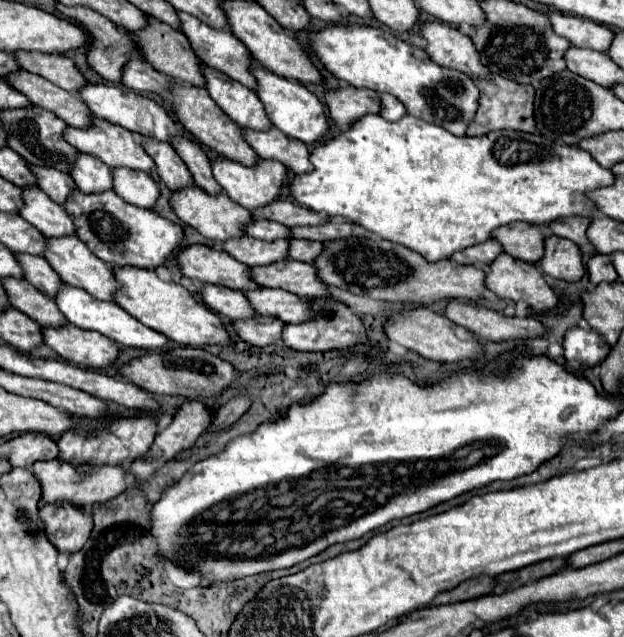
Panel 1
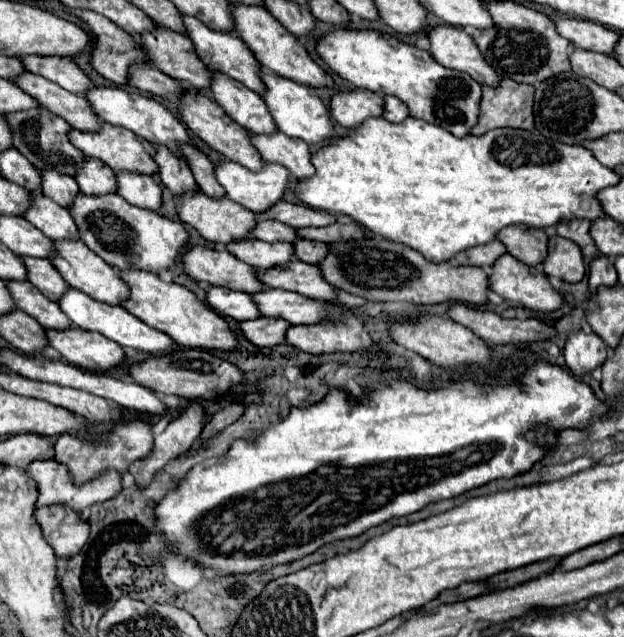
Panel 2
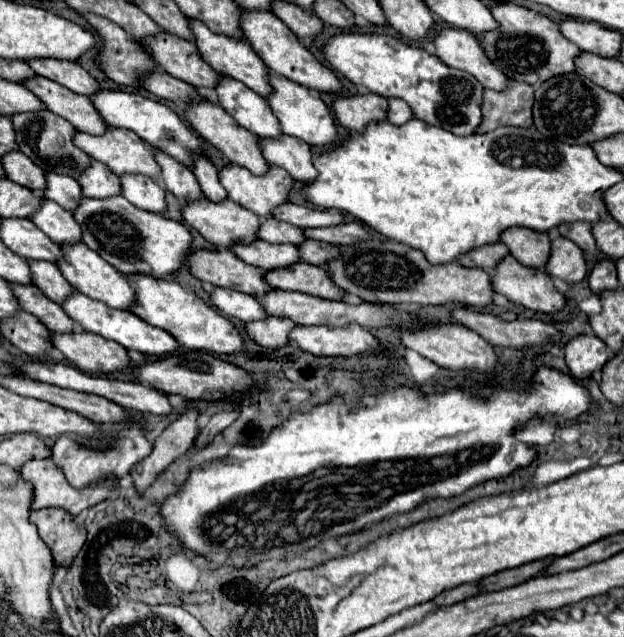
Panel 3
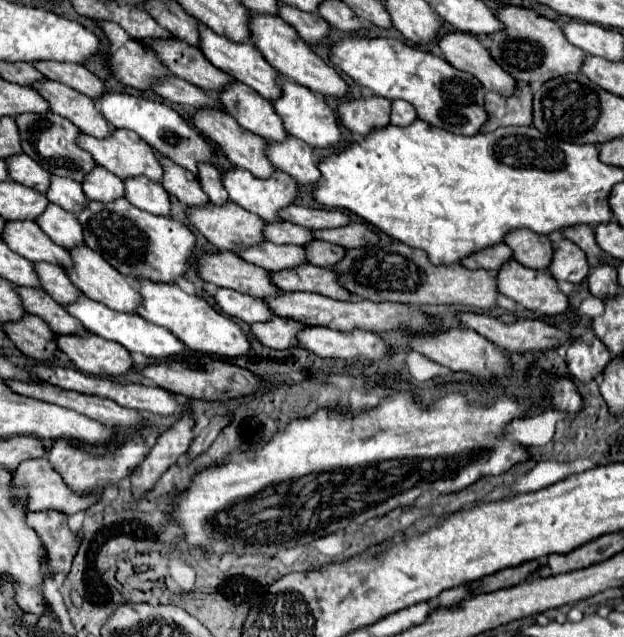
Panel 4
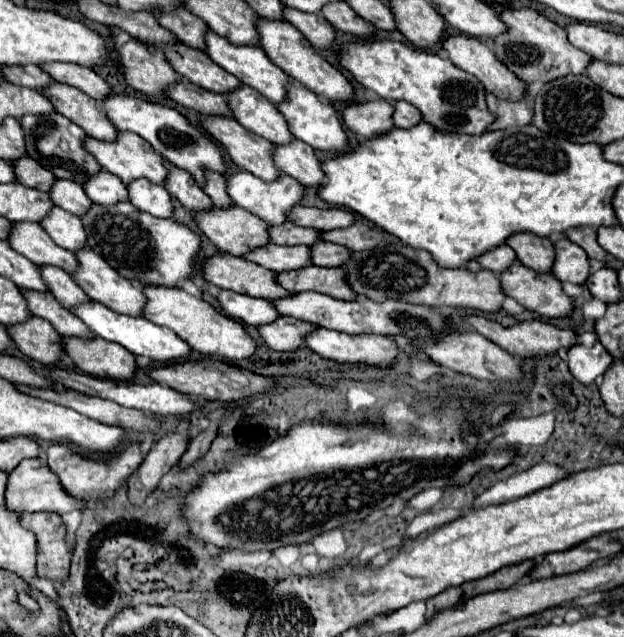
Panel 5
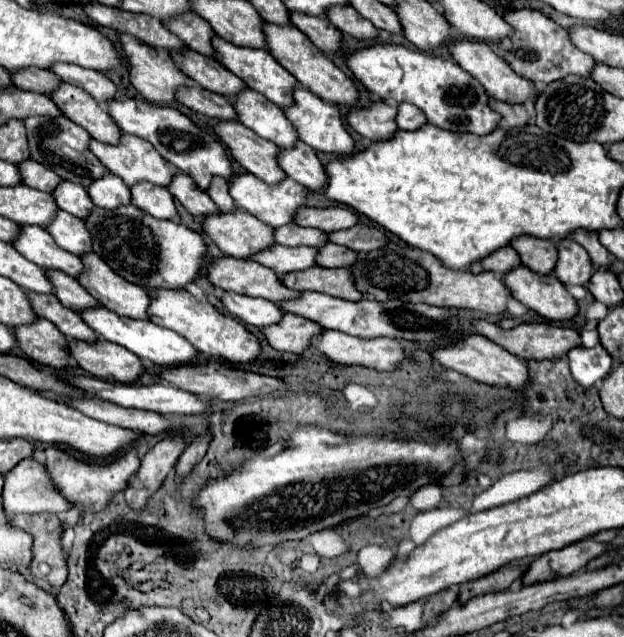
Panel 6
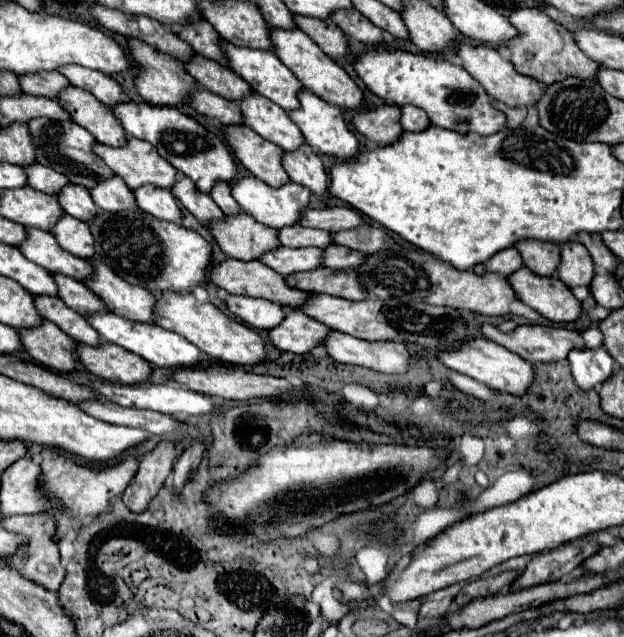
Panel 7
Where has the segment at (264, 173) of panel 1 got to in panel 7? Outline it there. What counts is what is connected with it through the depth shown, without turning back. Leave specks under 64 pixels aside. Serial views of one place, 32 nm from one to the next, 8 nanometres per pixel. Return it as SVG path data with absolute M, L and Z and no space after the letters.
M246 176L246 178L240 178L232 184L232 196L234 200L242 206L242 210L250 216L254 216L260 224L268 226L268 228L286 228L286 226L294 226L300 222L302 218L302 212L308 208L310 204L310 196L312 192L296 182L288 182L288 186L282 186L282 188L272 188L268 184L264 184L262 180L254 178L254 176Z

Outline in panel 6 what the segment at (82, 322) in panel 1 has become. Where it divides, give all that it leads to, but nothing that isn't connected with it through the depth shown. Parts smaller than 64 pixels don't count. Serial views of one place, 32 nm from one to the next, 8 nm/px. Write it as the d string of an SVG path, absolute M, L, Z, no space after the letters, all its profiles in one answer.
M100 306L100 308L92 308L92 310L84 310L80 312L80 316L84 318L84 322L102 338L114 344L124 346L126 350L134 352L140 358L148 358L150 362L164 366L164 368L174 368L174 366L184 366L184 364L192 364L192 360L198 356L198 350L184 340L180 334L172 332L172 330L164 330L160 326L156 326L154 322L146 322L146 320L132 320L132 318L124 318L124 316L116 316L114 312L110 312L108 308Z

